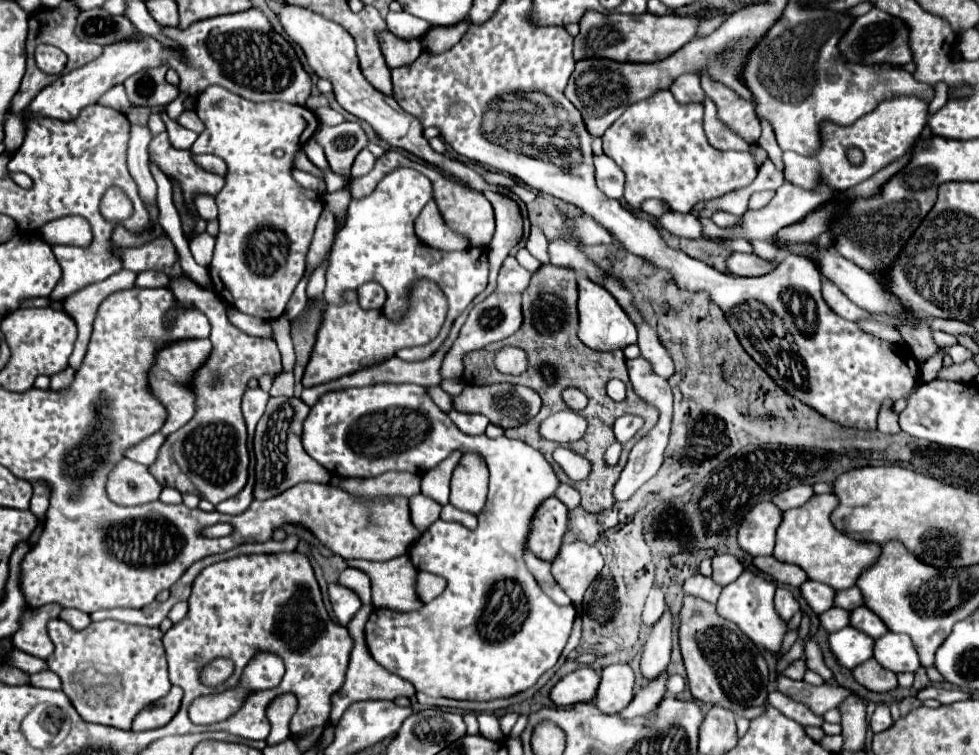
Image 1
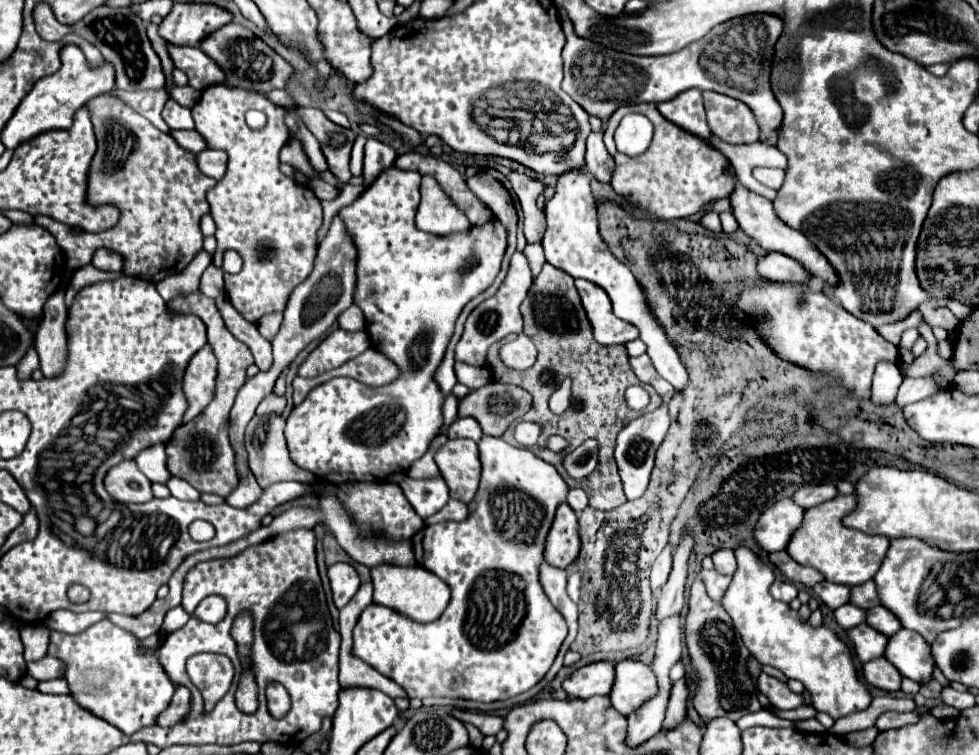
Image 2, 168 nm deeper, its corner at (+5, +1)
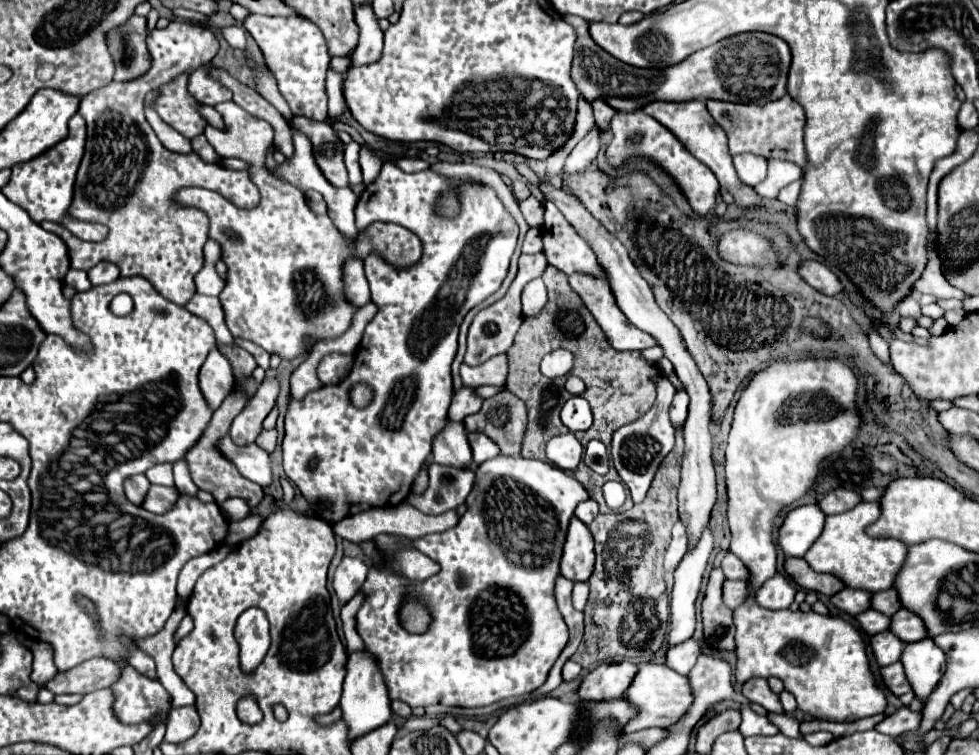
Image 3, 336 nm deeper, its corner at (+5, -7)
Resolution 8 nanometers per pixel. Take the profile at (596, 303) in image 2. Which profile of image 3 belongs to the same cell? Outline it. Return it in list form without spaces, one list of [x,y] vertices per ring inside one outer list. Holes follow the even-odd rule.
[[[574,273],[574,275],[570,275],[570,287],[582,297],[586,309],[594,315],[594,319],[598,321],[598,325],[602,327],[602,331],[606,333],[606,337],[614,349],[618,349],[618,351],[642,351],[642,349],[656,345],[656,339],[652,335],[630,325],[626,315],[618,309],[616,299],[610,291],[610,285],[606,283],[604,277],[596,277],[596,275],[588,275],[588,273]]]

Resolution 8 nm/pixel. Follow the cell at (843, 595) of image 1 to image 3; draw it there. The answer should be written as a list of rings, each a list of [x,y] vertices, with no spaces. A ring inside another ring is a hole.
[[[896,589],[874,593],[874,609],[878,609],[880,613],[886,613],[886,615],[894,615],[896,611],[900,611],[902,603],[900,603]]]

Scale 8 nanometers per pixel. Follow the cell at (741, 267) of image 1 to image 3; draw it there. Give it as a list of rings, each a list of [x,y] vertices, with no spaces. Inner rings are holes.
[[[804,261],[800,273],[802,273],[804,281],[808,285],[814,285],[814,289],[818,289],[820,293],[838,295],[844,289],[842,283],[840,283],[840,279],[826,265],[822,265],[818,261]]]

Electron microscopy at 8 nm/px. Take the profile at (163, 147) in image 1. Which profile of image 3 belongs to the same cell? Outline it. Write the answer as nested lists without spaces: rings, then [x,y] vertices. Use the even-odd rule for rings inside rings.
[[[172,21],[166,29],[150,31],[148,49],[152,67],[144,77],[126,83],[112,81],[88,93],[78,109],[86,121],[88,139],[68,213],[80,221],[106,225],[108,237],[100,243],[86,243],[60,223],[42,223],[42,227],[64,239],[72,269],[88,271],[100,261],[110,261],[118,265],[120,277],[144,275],[164,297],[186,305],[196,293],[194,275],[204,265],[202,247],[208,241],[208,217],[198,209],[174,203],[176,191],[182,187],[210,189],[242,209],[256,207],[260,193],[248,171],[232,171],[220,163],[204,163],[196,153],[182,155],[168,151],[144,117],[144,99],[150,91],[170,83],[180,73],[194,73],[212,61],[218,53],[214,33],[208,27],[188,21]]]

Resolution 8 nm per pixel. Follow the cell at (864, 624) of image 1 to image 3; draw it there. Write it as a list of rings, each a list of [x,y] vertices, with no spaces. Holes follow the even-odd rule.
[[[900,609],[894,615],[894,625],[890,627],[890,631],[898,633],[898,637],[902,637],[902,641],[906,641],[906,643],[922,641],[922,639],[928,637],[924,621],[916,613],[912,613],[908,609]]]

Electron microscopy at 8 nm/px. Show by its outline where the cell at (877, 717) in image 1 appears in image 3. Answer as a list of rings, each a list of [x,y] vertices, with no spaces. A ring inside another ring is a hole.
[[[900,707],[900,709],[896,709],[892,715],[888,715],[882,723],[878,723],[878,725],[876,725],[876,731],[878,731],[878,733],[884,733],[884,735],[898,737],[898,735],[902,735],[904,731],[918,729],[920,719],[922,719],[922,715],[920,715],[918,711],[912,711],[912,709],[908,709],[908,707]]]

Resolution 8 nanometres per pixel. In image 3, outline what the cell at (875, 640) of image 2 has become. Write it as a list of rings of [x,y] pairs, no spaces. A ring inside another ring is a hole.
[[[892,631],[886,633],[878,633],[872,637],[872,649],[874,649],[874,657],[878,661],[880,667],[892,665],[896,661],[900,661],[902,651],[904,651],[904,641],[898,639]]]

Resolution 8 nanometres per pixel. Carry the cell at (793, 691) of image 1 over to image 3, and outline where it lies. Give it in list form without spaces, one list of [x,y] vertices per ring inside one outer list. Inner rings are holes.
[[[758,677],[748,679],[748,681],[742,685],[740,693],[742,693],[748,701],[762,705],[766,711],[784,713],[784,711],[782,711],[782,705],[780,705],[778,695],[776,695],[776,693],[772,693],[772,689],[768,687],[768,681],[766,681],[766,679],[758,679]]]

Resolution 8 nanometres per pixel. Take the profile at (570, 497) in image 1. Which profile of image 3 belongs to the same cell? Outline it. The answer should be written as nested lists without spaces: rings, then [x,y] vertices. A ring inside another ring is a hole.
[[[588,499],[588,501],[584,501],[584,503],[580,503],[580,505],[576,507],[576,517],[578,517],[580,521],[584,521],[586,525],[590,525],[596,515],[598,515],[598,503],[592,501],[592,499]]]

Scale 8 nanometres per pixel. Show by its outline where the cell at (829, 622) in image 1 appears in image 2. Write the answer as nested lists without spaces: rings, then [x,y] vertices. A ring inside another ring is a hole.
[[[846,603],[846,605],[842,605],[842,607],[838,607],[838,609],[834,611],[834,619],[836,619],[836,623],[838,623],[844,631],[846,631],[846,629],[852,629],[854,625],[864,623],[864,617],[866,617],[866,611],[864,611],[864,609],[858,609],[858,607],[850,605],[850,603]]]

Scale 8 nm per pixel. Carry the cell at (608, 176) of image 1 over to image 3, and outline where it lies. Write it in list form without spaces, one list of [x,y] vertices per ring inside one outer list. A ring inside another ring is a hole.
[[[594,99],[594,103],[592,103],[592,107],[594,107],[594,117],[596,117],[596,123],[598,123],[598,127],[602,129],[602,143],[606,145],[608,143],[608,133],[606,133],[606,129],[608,129],[608,125],[610,125],[610,119],[618,113],[614,107],[610,107],[606,101],[602,101],[602,99]]]

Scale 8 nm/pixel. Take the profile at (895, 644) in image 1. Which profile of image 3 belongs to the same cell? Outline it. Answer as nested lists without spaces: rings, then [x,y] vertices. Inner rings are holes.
[[[932,639],[916,641],[906,645],[902,665],[916,697],[926,701],[946,671],[946,655]]]

